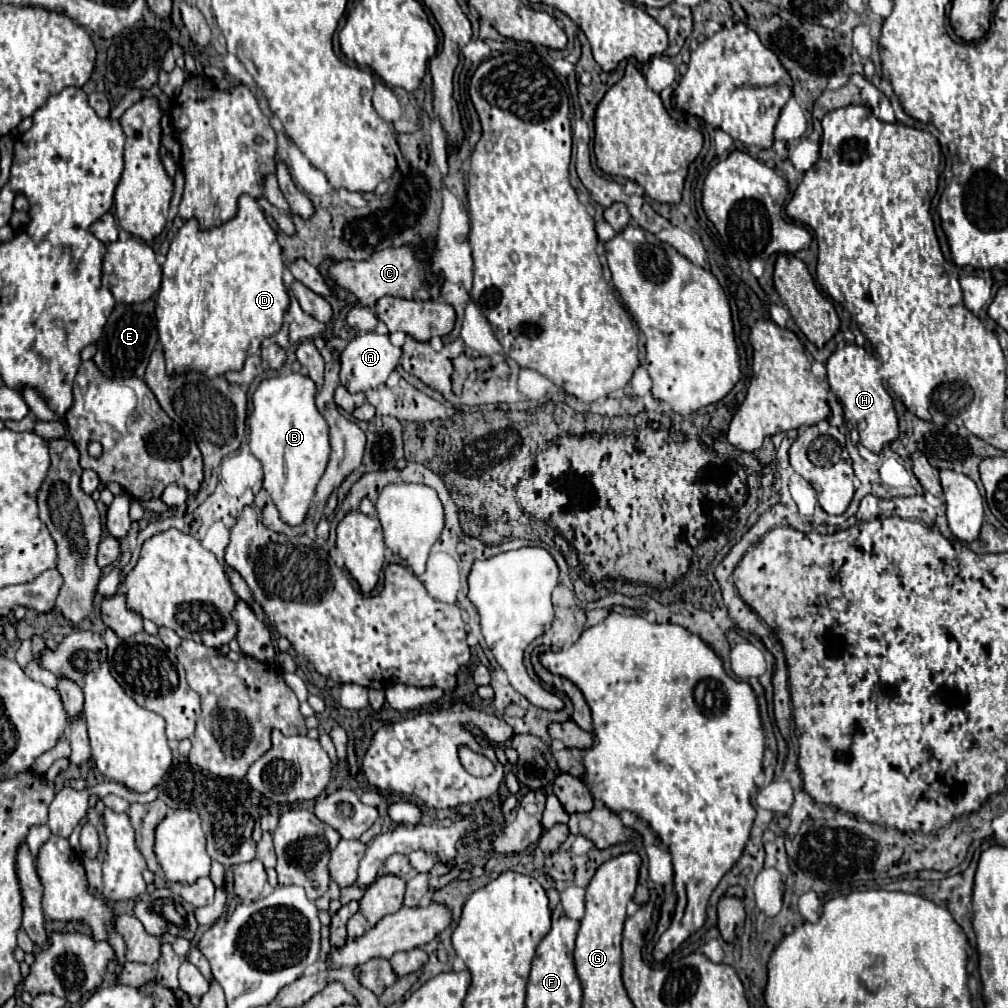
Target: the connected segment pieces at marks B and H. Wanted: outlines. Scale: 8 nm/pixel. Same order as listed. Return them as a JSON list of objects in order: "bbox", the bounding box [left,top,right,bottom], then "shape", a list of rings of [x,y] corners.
[{"bbox":[249,373,331,525],"shape":[[[287,373],[261,381],[253,393],[249,447],[263,465],[263,489],[277,505],[281,519],[289,525],[299,525],[331,455],[329,427],[315,407],[315,383],[311,377]]]},{"bbox":[827,345,899,455],"shape":[[[845,345],[843,349],[837,349],[827,359],[827,381],[831,391],[839,397],[839,403],[845,413],[845,421],[853,423],[853,427],[859,431],[859,439],[863,447],[879,455],[887,443],[899,437],[899,421],[893,409],[891,395],[883,387],[875,357],[869,355],[863,347]]]}]

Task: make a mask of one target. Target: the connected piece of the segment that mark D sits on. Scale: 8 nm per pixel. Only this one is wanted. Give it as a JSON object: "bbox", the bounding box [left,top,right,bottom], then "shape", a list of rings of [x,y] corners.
{"bbox":[155,193,289,377],"shape":[[[243,193],[237,201],[237,215],[219,227],[201,229],[195,219],[185,221],[173,237],[167,261],[163,263],[163,283],[155,309],[167,371],[183,373],[195,369],[207,377],[217,377],[227,371],[243,369],[245,357],[257,353],[261,341],[275,335],[283,325],[283,315],[289,307],[283,271],[285,263],[277,233],[271,229],[259,203],[251,195]]]}

